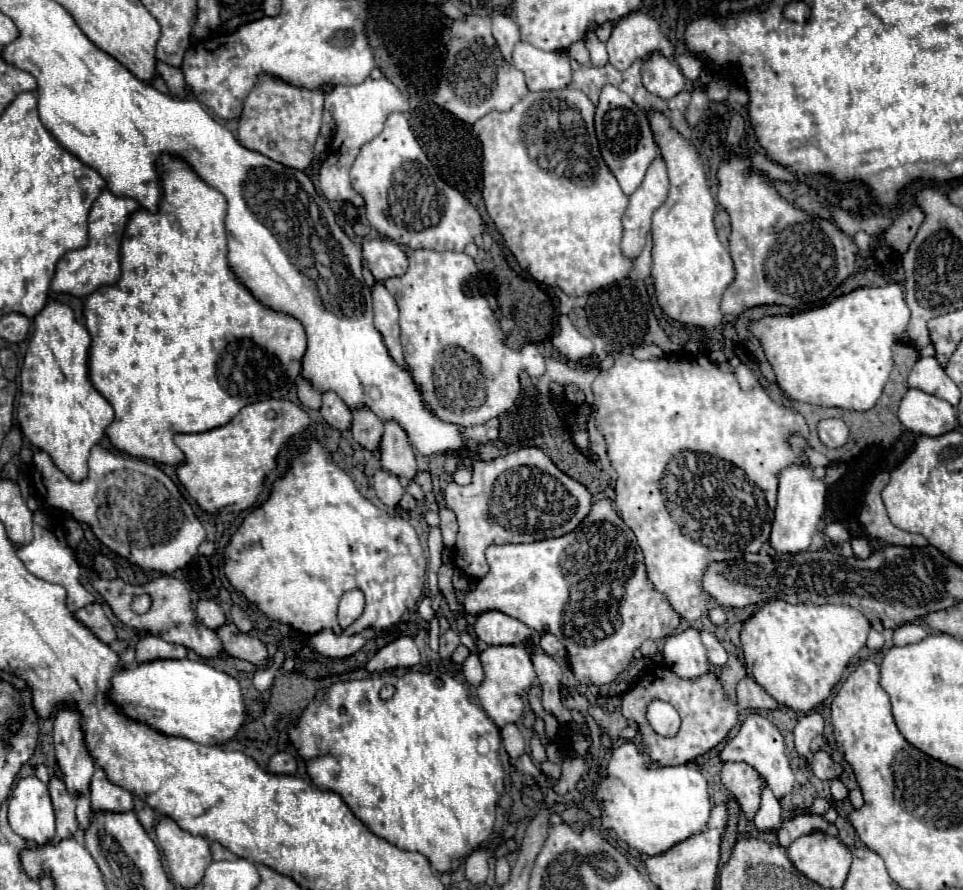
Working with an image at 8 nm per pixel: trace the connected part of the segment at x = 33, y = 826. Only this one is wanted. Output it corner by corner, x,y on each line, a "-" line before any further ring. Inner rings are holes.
35,776
21,778
15,784
15,788
11,792
11,798
9,798
9,826
23,840
35,842
37,846
51,842
51,838
55,836
55,814
53,814
53,806
51,806
47,784
43,784

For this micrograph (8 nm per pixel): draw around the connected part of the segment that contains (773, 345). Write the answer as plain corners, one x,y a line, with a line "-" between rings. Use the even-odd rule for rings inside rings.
899,284
855,288
829,304
785,316
763,316
749,324
777,376
779,388
797,402
869,410
879,400
891,374
891,344
909,324
909,310

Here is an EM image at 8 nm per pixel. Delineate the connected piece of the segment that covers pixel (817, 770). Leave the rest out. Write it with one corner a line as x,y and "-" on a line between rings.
819,750
819,752
815,752
815,756
813,756
813,760
811,760
811,770
813,770
813,774
815,774
817,778
829,780
829,778
837,778
843,768
841,768
839,764
835,764
833,758
831,758
827,752

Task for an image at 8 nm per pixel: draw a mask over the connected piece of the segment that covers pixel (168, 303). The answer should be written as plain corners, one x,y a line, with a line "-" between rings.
161,154
157,160
157,170
161,174
161,202
157,212
149,212
147,208
139,208
131,214
129,224
125,228
125,236
121,242
121,278
113,286
101,286
85,300
85,326
91,336
89,348
89,378
93,388
113,406
115,420
107,428
107,436
111,444
135,458
149,458
159,464
177,466
183,462
181,450
173,444
175,432
207,432
211,428
227,424
243,406
251,402
261,402
267,398
285,398
291,386
295,384
297,376
301,376
301,360
307,350
307,336
303,324
285,312
277,312
265,304
261,304
249,288
233,274
227,262
227,238
225,238
225,214
227,214
227,200
223,194
207,182
203,182
183,158
175,154

